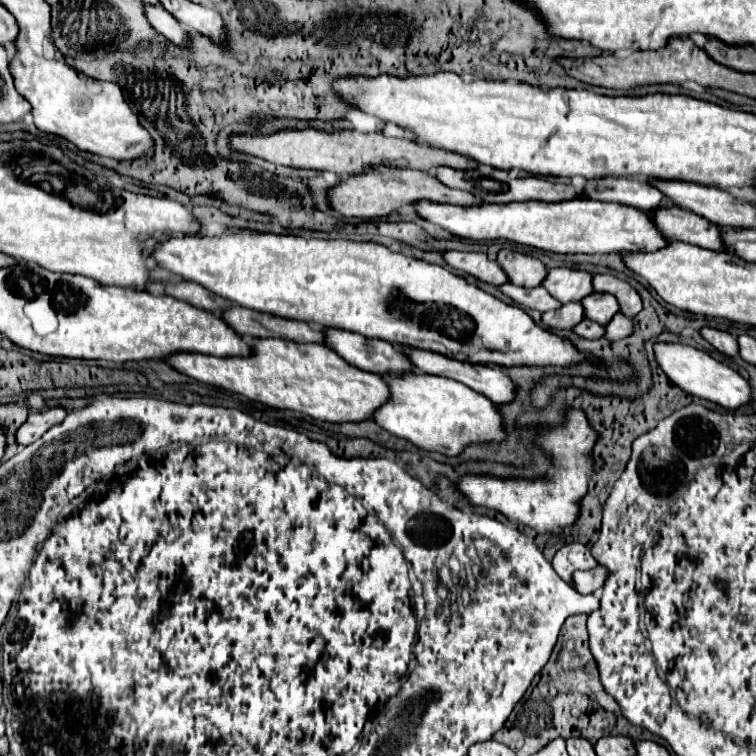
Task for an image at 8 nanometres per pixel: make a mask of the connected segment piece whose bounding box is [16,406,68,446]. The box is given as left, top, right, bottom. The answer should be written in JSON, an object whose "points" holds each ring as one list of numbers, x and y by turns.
{"points":[[46,408,44,412,38,412,38,414,30,414,28,420,18,428,16,432,16,438,18,438,18,444,32,444,34,440,38,440,46,430,50,430,54,424,62,422,64,416,68,414,66,408]]}

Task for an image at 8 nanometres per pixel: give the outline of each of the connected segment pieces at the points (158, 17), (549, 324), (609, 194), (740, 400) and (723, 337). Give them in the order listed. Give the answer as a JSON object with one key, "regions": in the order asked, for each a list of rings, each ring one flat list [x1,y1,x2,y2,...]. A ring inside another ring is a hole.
{"regions":[[[144,6,144,14,146,14,150,26,156,32,160,32,162,36,166,36,168,40,172,40,180,46,182,46,182,40,188,40,186,28,172,14,168,14,162,6]],[[568,302,562,304,558,310,552,312,544,312,542,314,542,324,546,328,558,328,558,330,570,330,574,328,580,320,584,318,584,308,576,302]],[[594,178,586,180,582,198,592,198,600,202,618,202,626,206,636,206,644,212,670,204,656,188,640,178]],[[656,342,654,354,656,354,658,366,668,376,668,380,672,384,680,386,688,394,706,398,714,404,720,404,720,406,732,408,732,410,736,410,738,406,742,406,750,400,750,384,738,372,734,372,730,366,714,360,712,356,708,356,702,350,696,350,692,346,678,344,678,342]],[[702,328,700,334,722,354,726,356,738,356,738,340,722,330,714,330,714,328]]]}

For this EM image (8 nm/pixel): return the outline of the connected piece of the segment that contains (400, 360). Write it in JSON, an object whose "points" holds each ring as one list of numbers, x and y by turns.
{"points":[[322,328,322,334,324,344,336,350,336,354,340,354,352,366,374,374,402,374,404,370,412,370,408,358,404,358,404,354,400,354,400,350,396,350,390,342,366,338,340,328]]}

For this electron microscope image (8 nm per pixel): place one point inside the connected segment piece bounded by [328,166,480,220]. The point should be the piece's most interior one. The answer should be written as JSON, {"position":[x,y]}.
{"position":[374,195]}

